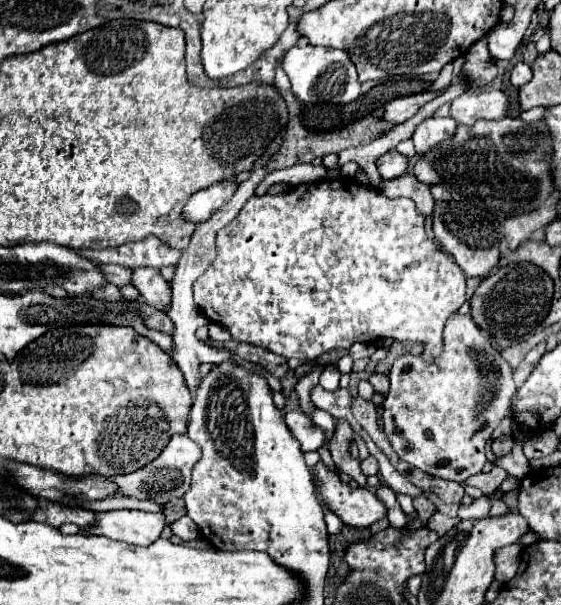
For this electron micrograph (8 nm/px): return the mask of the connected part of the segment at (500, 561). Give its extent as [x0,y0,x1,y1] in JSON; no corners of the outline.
[495,543,519,585]

